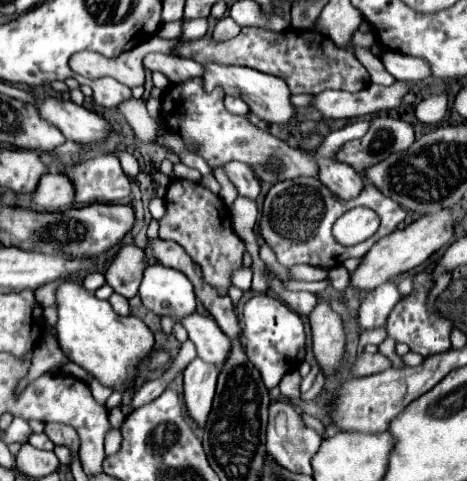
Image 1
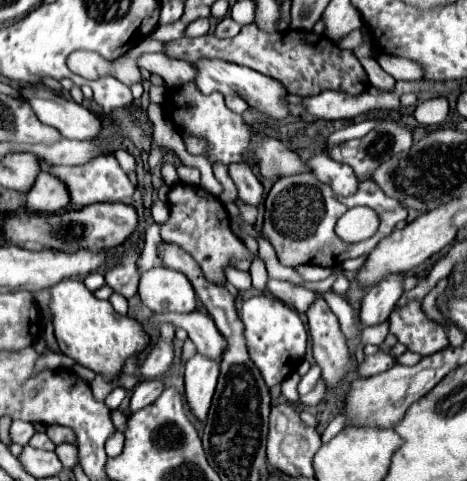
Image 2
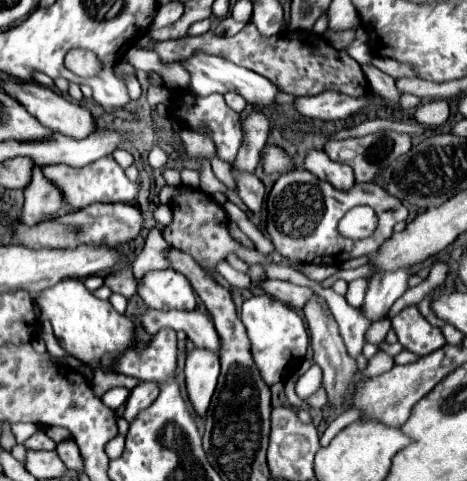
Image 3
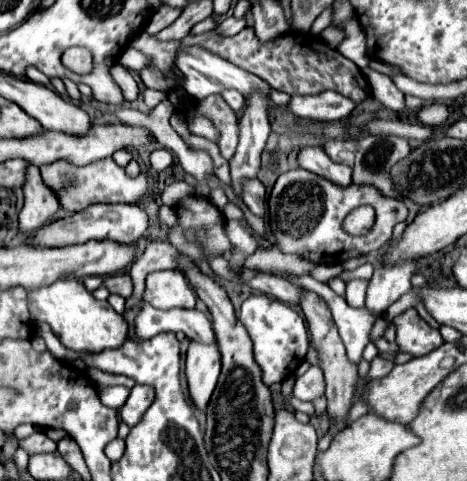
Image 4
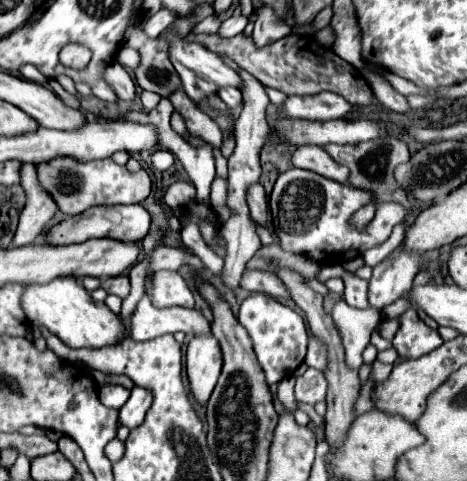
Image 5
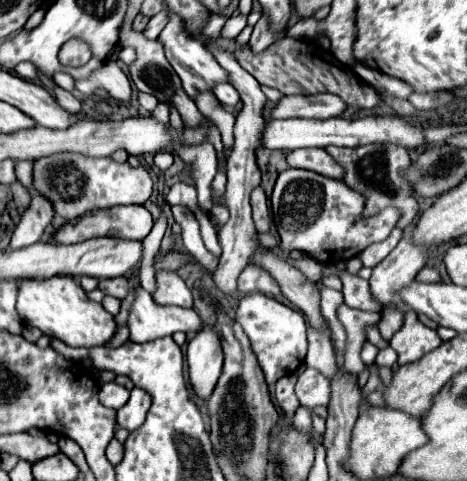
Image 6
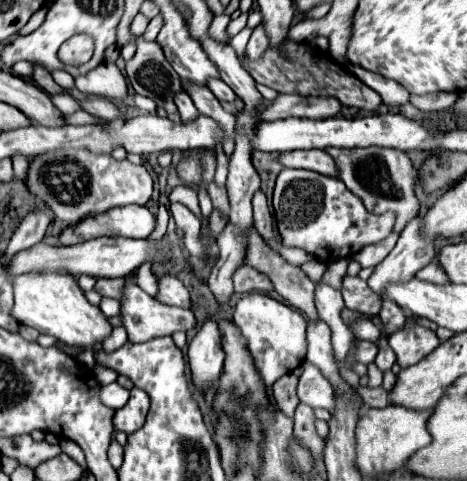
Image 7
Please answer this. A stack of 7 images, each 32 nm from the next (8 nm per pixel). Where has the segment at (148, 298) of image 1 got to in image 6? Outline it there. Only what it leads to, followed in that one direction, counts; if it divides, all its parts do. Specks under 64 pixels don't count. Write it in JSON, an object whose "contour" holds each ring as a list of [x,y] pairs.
{"contour":[[[158,270],[156,272],[156,290],[152,294],[152,300],[162,306],[182,306],[192,308],[192,292],[184,284],[184,280],[170,270]]]}

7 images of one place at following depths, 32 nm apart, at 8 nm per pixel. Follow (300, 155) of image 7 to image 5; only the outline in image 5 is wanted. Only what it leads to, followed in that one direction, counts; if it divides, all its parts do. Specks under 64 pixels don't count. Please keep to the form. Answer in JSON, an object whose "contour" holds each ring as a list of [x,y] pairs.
{"contour":[[[302,146],[302,148],[298,148],[292,156],[292,162],[294,162],[296,168],[304,168],[304,170],[316,172],[324,178],[330,178],[334,182],[348,184],[348,168],[334,162],[324,152],[324,148],[320,148],[320,146]]]}

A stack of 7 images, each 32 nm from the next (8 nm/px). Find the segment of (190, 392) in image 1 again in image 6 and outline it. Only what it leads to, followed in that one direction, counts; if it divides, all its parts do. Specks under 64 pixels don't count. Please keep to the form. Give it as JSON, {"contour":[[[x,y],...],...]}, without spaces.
{"contour":[[[206,326],[190,340],[186,358],[192,390],[198,398],[206,400],[222,372],[222,348],[212,326]]]}

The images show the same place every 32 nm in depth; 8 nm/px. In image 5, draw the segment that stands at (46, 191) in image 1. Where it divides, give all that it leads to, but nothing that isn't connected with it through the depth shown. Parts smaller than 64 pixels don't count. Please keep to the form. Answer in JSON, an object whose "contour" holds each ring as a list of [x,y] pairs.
{"contour":[[[22,164],[22,188],[26,192],[26,206],[20,212],[20,224],[14,236],[14,246],[34,244],[40,232],[56,214],[54,198],[40,186],[34,164]]]}

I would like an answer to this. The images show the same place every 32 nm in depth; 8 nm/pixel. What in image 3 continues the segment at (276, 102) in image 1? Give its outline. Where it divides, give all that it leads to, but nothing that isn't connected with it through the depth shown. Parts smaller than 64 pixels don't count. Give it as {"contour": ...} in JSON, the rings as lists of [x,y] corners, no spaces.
{"contour":[[[196,54],[194,58],[184,60],[184,66],[190,70],[192,78],[190,78],[190,88],[200,94],[200,96],[208,96],[208,94],[224,94],[224,92],[238,92],[248,104],[260,108],[260,110],[276,110],[276,94],[280,92],[280,88],[276,84],[272,84],[268,78],[258,76],[256,72],[236,66],[224,58],[218,56],[208,56],[208,54]]]}

